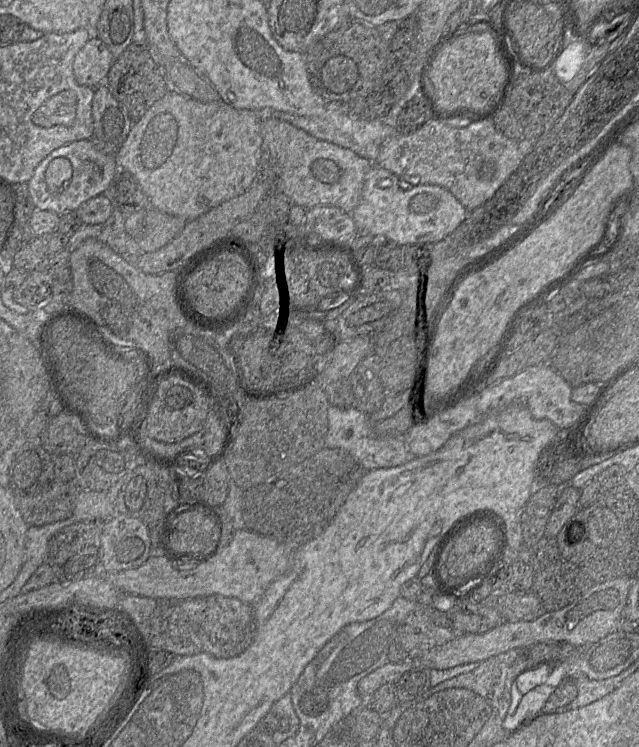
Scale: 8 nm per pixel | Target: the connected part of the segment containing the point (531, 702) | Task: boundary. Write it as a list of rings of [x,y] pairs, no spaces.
[[[516,681],[512,691],[512,703],[505,719],[505,726],[511,731],[515,731],[522,726],[522,722],[529,715],[539,716],[542,709],[556,688],[550,685],[539,685],[527,694],[518,692]]]

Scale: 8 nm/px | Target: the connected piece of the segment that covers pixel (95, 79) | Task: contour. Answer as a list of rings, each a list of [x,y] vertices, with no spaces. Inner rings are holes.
[[[98,37],[91,38],[77,52],[73,62],[76,82],[95,89],[106,82],[114,57]]]

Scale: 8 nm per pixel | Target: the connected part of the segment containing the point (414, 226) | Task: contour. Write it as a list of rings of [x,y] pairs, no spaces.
[[[375,164],[366,175],[360,201],[351,213],[358,231],[368,231],[377,241],[394,242],[400,247],[438,243],[451,234],[467,214],[467,209],[447,189],[433,184],[408,185]]]

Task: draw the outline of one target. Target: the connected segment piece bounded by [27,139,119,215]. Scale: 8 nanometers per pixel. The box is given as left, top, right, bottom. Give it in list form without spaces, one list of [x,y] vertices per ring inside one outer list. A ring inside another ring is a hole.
[[[92,139],[74,141],[53,150],[38,164],[27,183],[29,196],[36,209],[49,210],[62,215],[76,211],[86,201],[107,192],[118,171],[115,154],[99,151]],[[60,157],[67,158],[71,162],[73,173],[69,186],[61,193],[53,193],[47,187],[45,173],[50,163]]]

